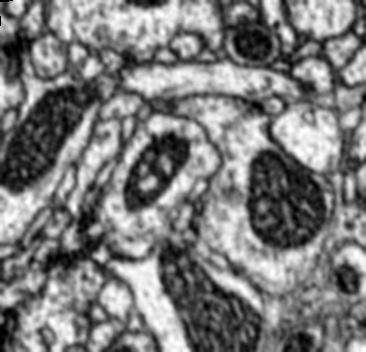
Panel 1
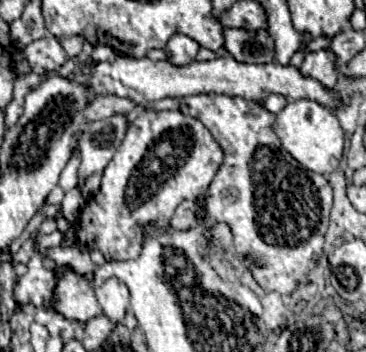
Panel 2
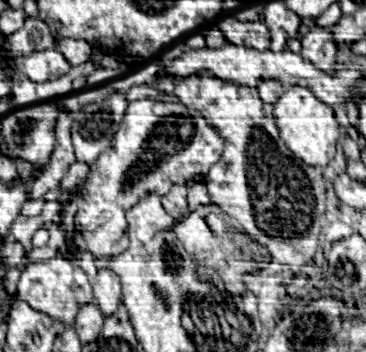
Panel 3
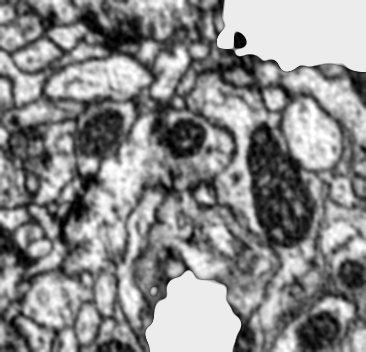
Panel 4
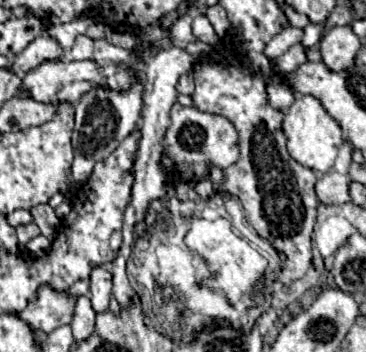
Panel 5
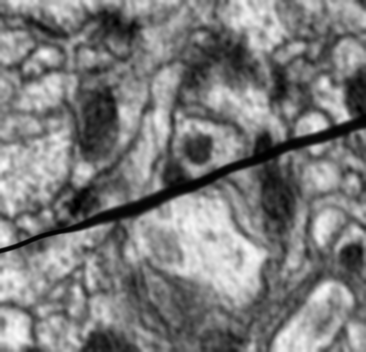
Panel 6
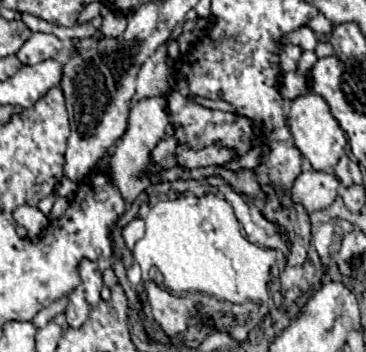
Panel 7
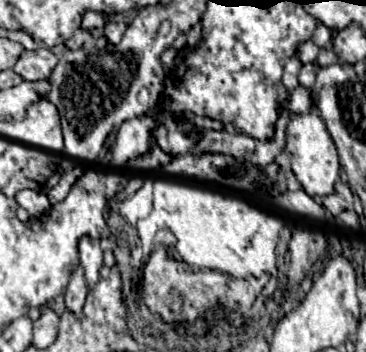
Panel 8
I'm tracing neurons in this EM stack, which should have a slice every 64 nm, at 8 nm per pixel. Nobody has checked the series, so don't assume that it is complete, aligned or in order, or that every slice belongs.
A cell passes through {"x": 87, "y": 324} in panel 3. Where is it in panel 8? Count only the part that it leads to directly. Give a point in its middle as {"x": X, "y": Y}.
{"x": 77, "y": 293}

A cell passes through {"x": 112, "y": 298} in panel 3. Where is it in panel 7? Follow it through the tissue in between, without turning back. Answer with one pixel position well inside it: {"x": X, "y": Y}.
{"x": 91, "y": 276}

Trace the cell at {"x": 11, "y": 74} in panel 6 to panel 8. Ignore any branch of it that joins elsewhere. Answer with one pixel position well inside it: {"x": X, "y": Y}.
{"x": 3, "y": 80}

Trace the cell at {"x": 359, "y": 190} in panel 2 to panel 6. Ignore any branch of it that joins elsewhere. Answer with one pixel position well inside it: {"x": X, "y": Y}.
{"x": 320, "y": 178}

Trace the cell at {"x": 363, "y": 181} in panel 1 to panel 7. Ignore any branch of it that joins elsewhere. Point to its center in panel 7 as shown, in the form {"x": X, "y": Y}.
{"x": 355, "y": 198}

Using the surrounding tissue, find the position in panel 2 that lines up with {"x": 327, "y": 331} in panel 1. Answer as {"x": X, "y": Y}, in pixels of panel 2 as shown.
{"x": 327, "y": 331}

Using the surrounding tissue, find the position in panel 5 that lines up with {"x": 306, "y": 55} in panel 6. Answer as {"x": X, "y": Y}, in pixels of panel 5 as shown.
{"x": 302, "y": 43}

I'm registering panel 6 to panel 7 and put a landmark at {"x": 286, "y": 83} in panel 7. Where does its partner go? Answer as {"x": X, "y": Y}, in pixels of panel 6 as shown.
{"x": 290, "y": 97}

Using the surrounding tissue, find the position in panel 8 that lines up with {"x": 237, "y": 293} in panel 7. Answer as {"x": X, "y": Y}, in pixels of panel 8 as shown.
{"x": 242, "y": 268}

